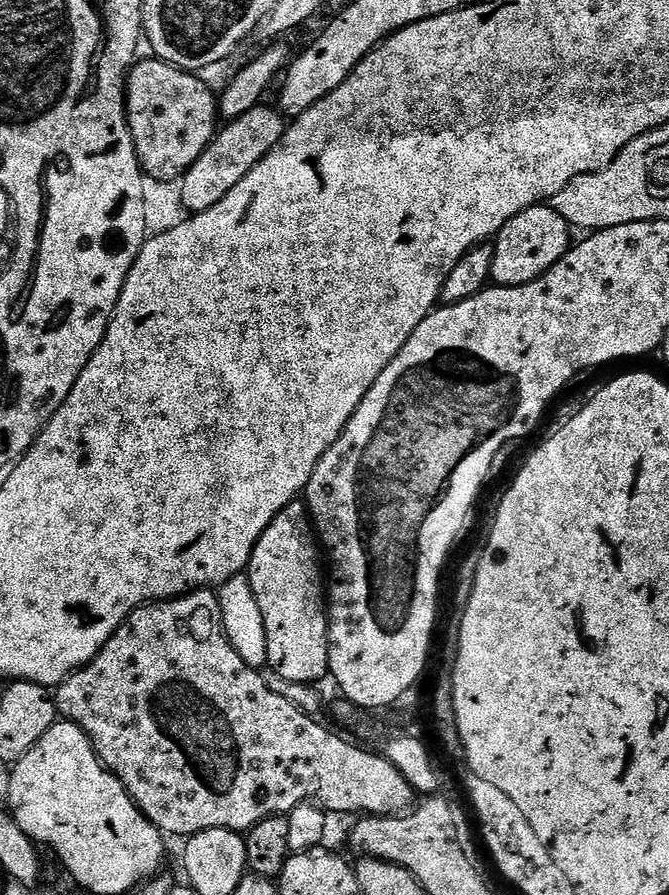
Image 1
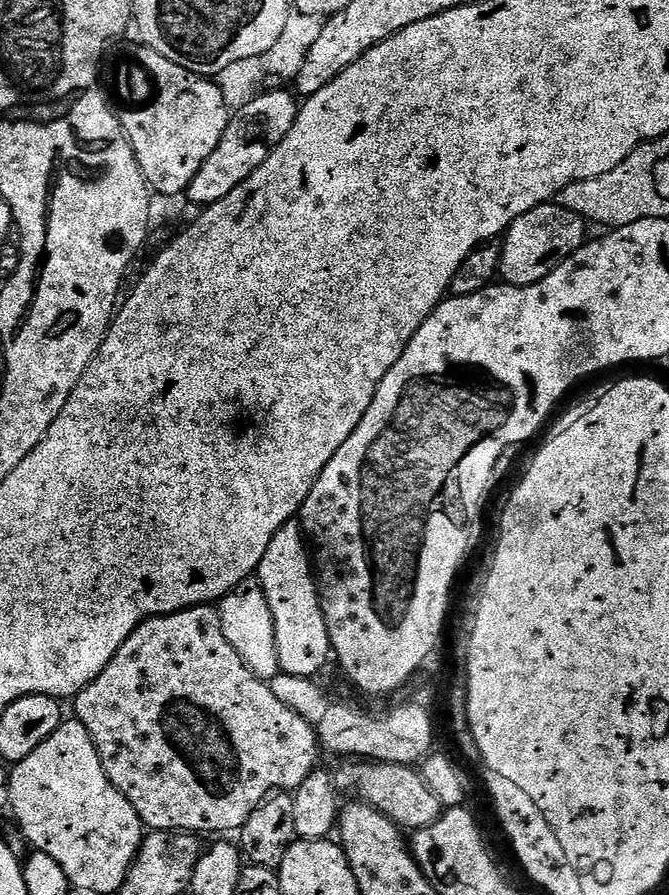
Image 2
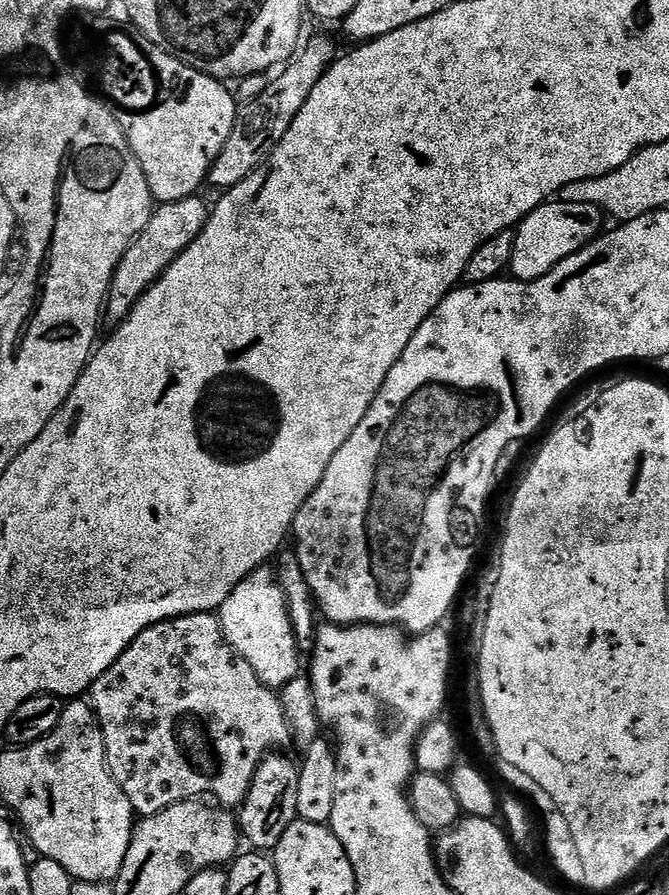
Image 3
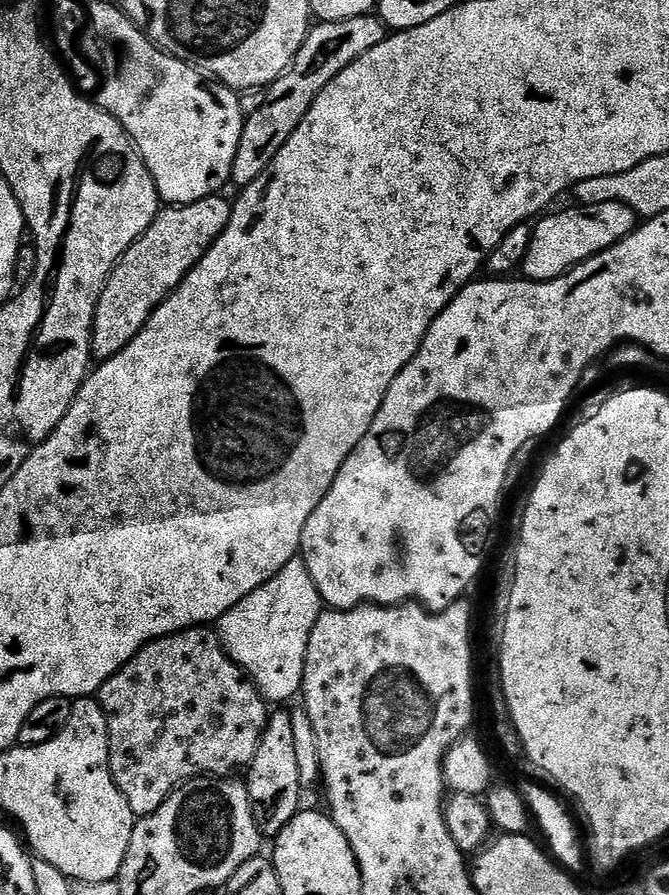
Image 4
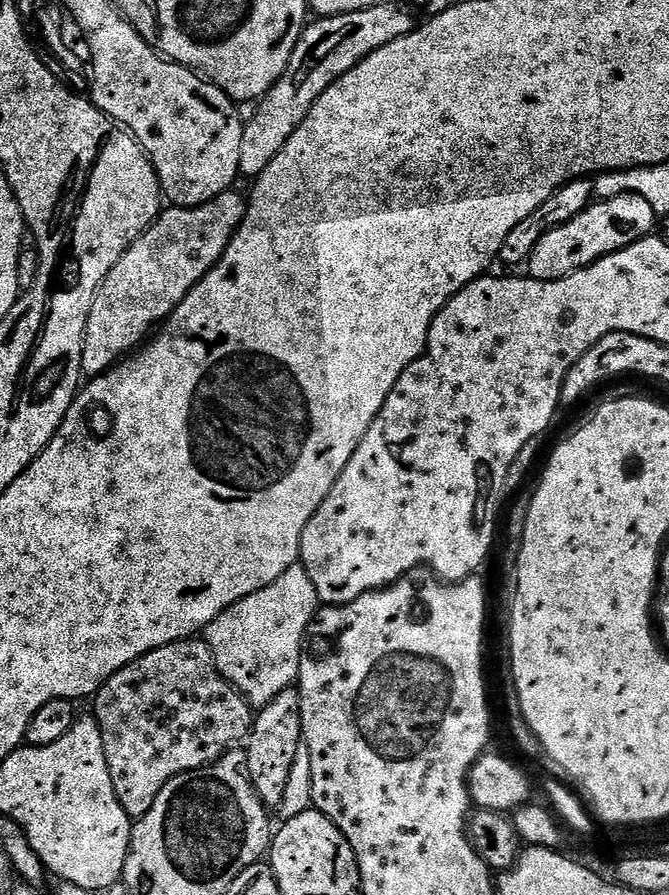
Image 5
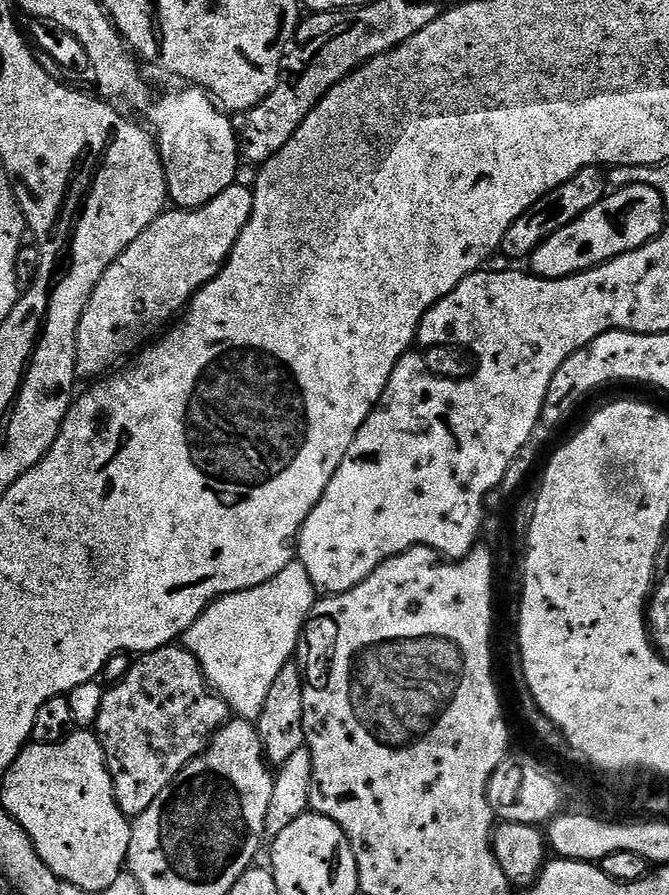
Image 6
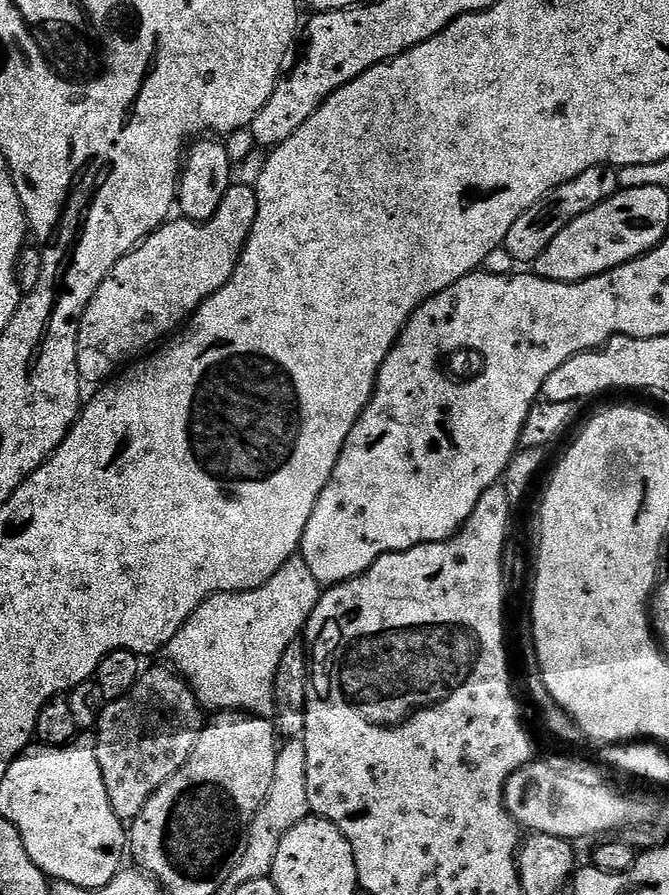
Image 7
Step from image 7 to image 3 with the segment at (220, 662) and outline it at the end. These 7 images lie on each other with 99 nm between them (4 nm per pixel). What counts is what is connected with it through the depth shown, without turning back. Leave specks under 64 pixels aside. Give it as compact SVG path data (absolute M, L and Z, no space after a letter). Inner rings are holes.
M265 566L251 572L234 590L234 594L226 598L226 602L218 609L218 615L220 629L224 632L223 643L250 662L250 670L254 670L266 687L279 690L286 686L286 682L301 675L302 668L284 587L277 573L270 569Z

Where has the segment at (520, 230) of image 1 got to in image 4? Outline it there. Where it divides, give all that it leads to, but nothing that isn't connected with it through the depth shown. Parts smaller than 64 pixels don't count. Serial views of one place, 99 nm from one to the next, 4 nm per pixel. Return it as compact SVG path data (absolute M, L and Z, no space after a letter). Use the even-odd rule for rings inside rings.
M617 200L575 207L568 208L565 212L556 212L553 216L541 215L535 221L536 228L534 224L522 265L523 275L527 279L543 282L564 276L583 260L589 260L599 252L613 248L638 227L636 211L630 206L619 204Z

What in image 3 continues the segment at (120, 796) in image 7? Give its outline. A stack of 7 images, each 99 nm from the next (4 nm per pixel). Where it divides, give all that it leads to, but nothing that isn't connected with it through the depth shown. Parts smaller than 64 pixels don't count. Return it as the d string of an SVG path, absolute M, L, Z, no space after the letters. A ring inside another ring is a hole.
M195 612L189 616L179 616L176 620L163 620L158 622L154 626L150 626L146 630L142 630L142 634L138 634L138 638L134 638L134 642L130 642L130 646L125 652L120 655L118 662L114 662L114 666L110 666L110 670L106 670L106 674L102 674L102 678L98 678L92 684L90 689L90 703L92 705L92 711L96 714L96 720L100 724L100 729L104 735L104 753L106 754L106 762L108 763L108 773L114 778L116 785L122 790L122 794L126 794L126 798L130 798L130 806L132 807L133 813L137 817L143 818L146 816L156 816L162 810L166 810L170 806L180 803L181 800L195 800L197 798L212 798L208 796L216 796L215 803L220 806L239 806L243 804L246 794L250 790L252 785L252 779L256 773L256 767L260 765L261 760L265 756L275 753L277 750L284 750L287 744L293 743L292 730L288 726L288 719L284 716L284 708L280 705L279 695L273 689L270 689L262 683L254 674L254 670L250 670L250 662L246 662L246 658L239 656L233 648L222 646L224 639L224 632L220 629L220 618L219 615L210 612Z

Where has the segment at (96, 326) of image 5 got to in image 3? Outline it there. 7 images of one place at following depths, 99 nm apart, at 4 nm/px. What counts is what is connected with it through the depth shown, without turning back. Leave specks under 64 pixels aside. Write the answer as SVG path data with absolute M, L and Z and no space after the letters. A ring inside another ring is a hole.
M199 195L187 196L176 203L160 204L153 209L150 222L132 241L131 247L123 255L112 279L112 288L105 300L105 317L112 324L123 321L142 293L152 285L178 256L205 228L210 211L209 205Z

